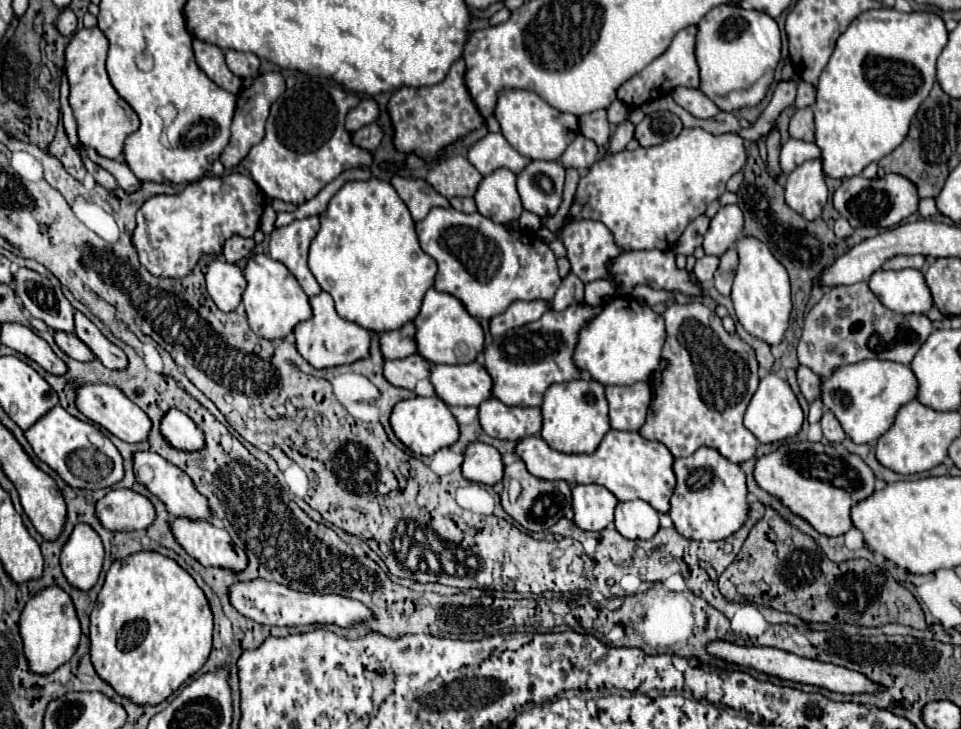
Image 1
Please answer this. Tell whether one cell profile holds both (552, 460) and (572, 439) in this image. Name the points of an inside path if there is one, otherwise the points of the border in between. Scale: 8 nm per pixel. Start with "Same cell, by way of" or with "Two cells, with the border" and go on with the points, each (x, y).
Two cells, with the border (540, 434), (545, 443), (551, 449), (555, 449), (555, 451), (568, 454), (594, 453), (603, 437), (610, 431), (610, 428)

